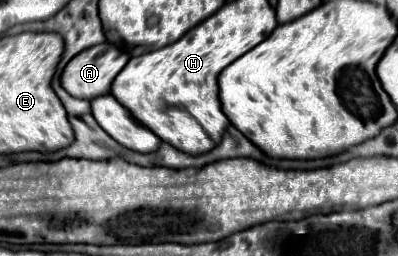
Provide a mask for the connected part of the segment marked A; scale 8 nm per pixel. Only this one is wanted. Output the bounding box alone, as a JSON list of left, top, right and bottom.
[61,42,129,100]

